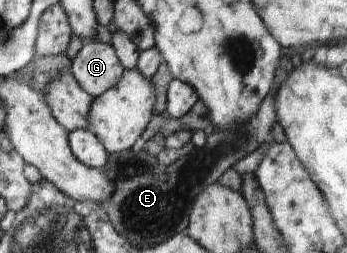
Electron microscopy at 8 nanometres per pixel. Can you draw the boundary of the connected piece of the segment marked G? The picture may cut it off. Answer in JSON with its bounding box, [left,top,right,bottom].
[70,39,124,98]

